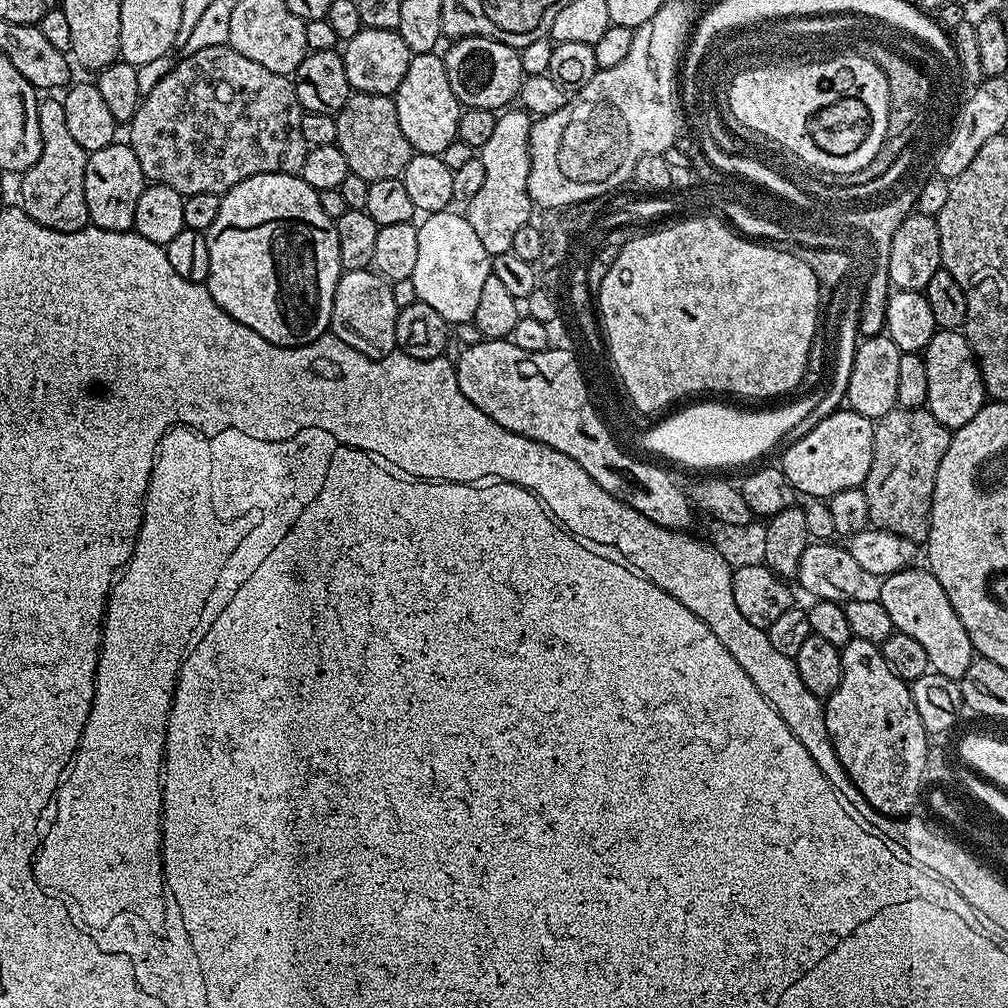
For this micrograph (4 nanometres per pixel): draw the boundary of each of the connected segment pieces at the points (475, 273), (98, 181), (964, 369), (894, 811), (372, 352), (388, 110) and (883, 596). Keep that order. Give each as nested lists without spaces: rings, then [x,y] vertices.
[[[445,210],[443,212],[433,212],[423,217],[424,221],[419,221],[418,224],[418,262],[414,266],[414,274],[410,281],[410,287],[416,291],[414,294],[415,299],[427,306],[432,304],[478,304],[478,300],[482,295],[482,288],[485,285],[486,278],[492,274],[492,261],[489,257],[486,246],[482,246],[482,242],[478,239],[478,234],[474,234],[474,226],[470,226],[467,215],[461,214],[460,216],[453,210]]]
[[[113,142],[102,150],[89,152],[86,162],[84,193],[86,194],[86,206],[91,227],[101,228],[107,232],[129,231],[135,222],[138,198],[141,197],[145,185],[142,166],[138,162],[131,144]]]
[[[937,329],[922,355],[926,366],[928,411],[950,430],[961,428],[986,402],[984,384],[969,344],[957,329]]]
[[[852,638],[840,648],[840,681],[823,701],[823,706],[826,730],[830,734],[830,742],[834,742],[838,762],[842,762],[862,798],[866,798],[866,802],[870,802],[870,806],[883,816],[900,818],[911,813],[920,796],[920,783],[924,780],[924,767],[928,764],[930,737],[914,706],[909,681],[895,672],[877,645]]]
[[[375,270],[345,271],[334,290],[331,335],[342,338],[346,346],[366,354],[372,360],[381,360],[383,356],[397,351],[395,322],[398,321],[400,308],[392,288],[393,285]]]
[[[353,93],[335,115],[336,145],[350,168],[350,174],[371,184],[383,179],[400,178],[405,172],[414,150],[398,123],[395,99],[384,95]]]
[[[904,568],[883,577],[879,581],[878,599],[886,614],[890,614],[893,629],[910,635],[922,646],[931,671],[959,682],[974,658],[974,649],[966,634],[966,626],[962,618],[958,618],[946,590],[942,590],[938,578],[934,578],[931,570],[921,568]]]

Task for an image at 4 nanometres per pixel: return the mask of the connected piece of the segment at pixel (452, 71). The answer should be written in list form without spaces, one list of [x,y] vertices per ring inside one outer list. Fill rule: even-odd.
[[[462,36],[443,53],[446,66],[446,78],[450,78],[450,90],[460,99],[464,108],[489,108],[493,110],[503,109],[511,100],[515,101],[520,94],[520,81],[524,79],[525,72],[520,65],[520,53],[511,48],[509,44],[503,44],[497,40],[491,40],[485,36]]]

